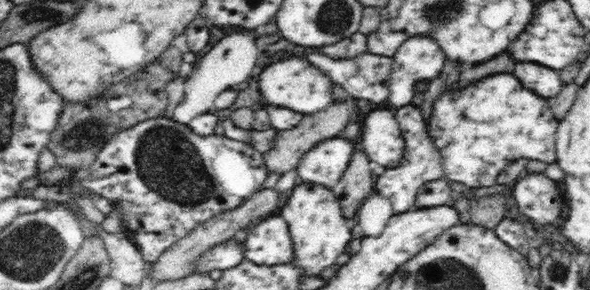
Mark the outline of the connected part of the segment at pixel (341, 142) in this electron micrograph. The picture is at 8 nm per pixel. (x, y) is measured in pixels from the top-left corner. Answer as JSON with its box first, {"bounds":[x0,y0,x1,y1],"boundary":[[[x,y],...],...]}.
{"bounds":[296,137,356,188],"boundary":[[[332,137],[310,149],[296,166],[298,180],[334,188],[355,154],[356,140]]]}

